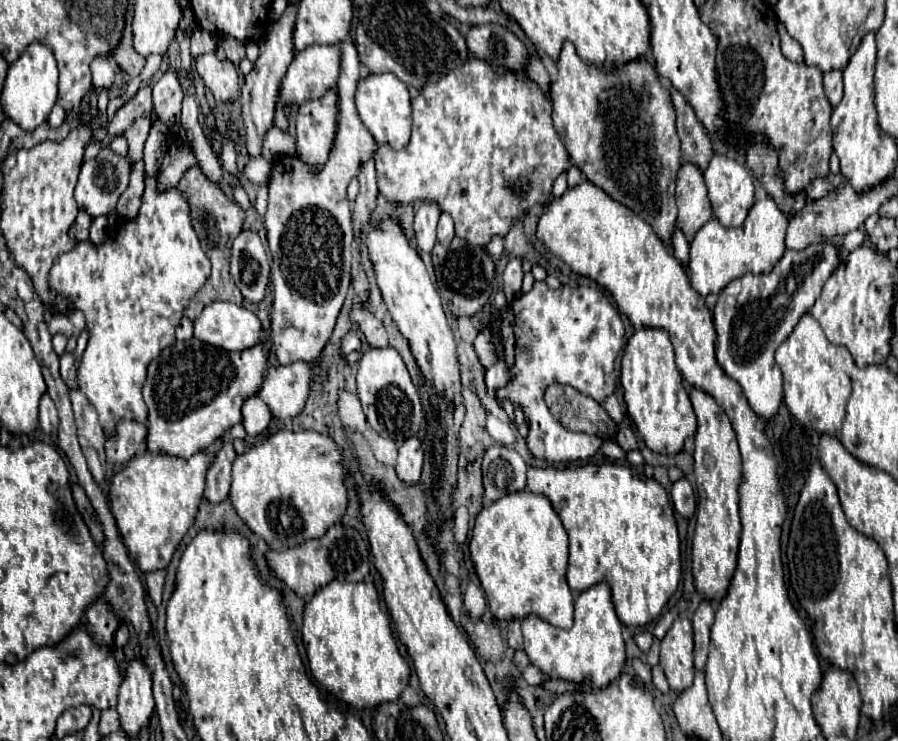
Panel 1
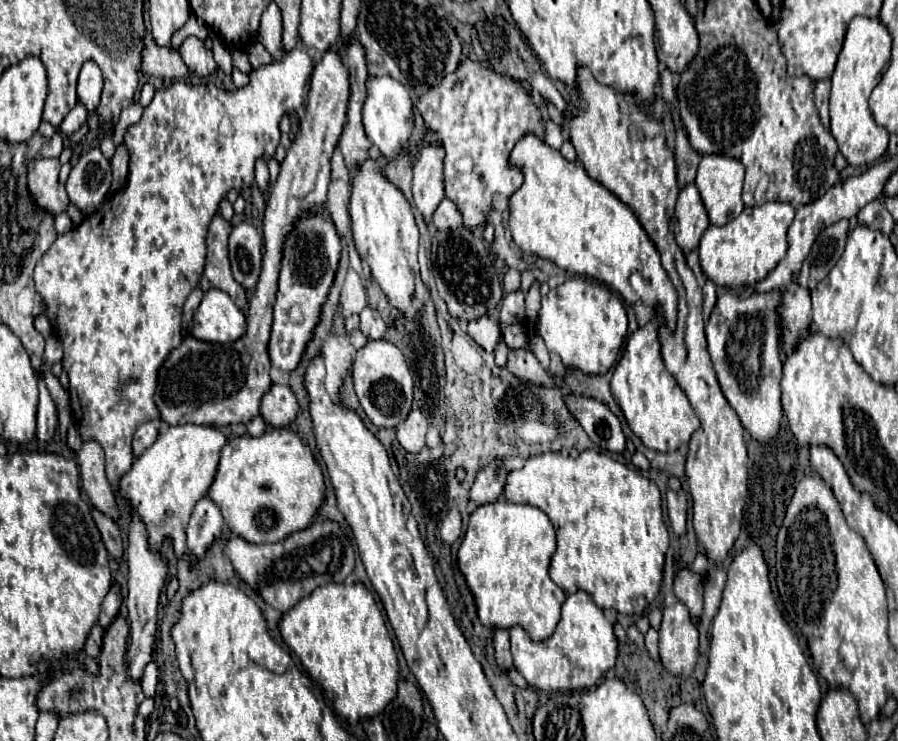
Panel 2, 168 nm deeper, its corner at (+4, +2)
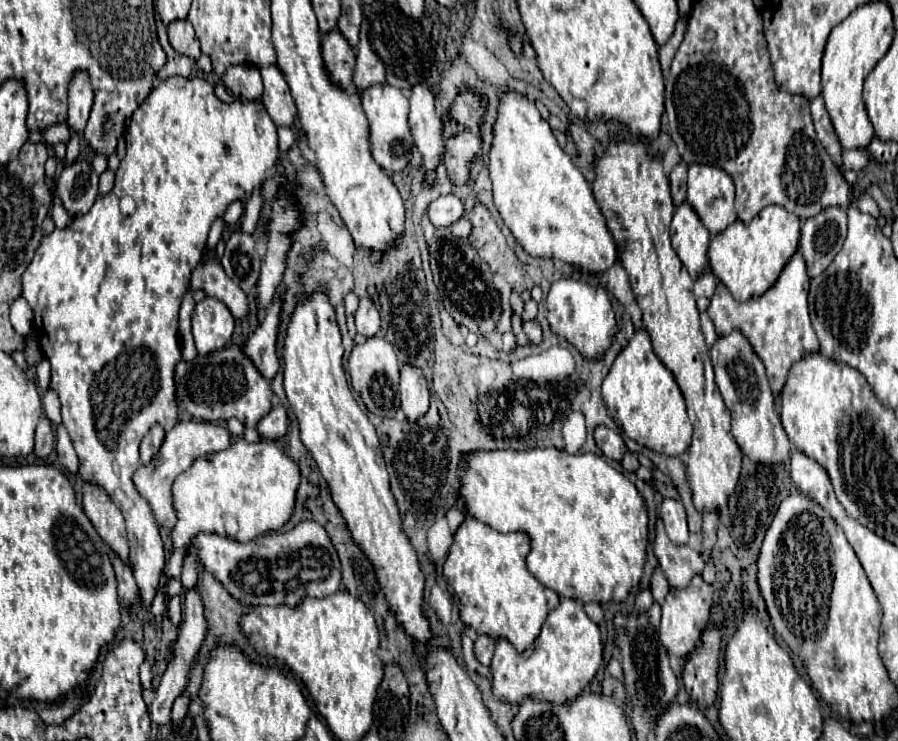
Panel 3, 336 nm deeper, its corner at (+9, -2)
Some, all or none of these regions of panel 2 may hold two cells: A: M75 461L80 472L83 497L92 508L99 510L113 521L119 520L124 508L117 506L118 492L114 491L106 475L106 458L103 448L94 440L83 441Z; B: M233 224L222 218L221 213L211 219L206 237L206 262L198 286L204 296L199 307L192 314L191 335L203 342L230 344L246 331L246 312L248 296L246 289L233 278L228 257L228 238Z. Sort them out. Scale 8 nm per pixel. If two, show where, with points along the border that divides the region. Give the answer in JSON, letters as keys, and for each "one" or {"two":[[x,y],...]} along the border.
{"A":"one","B":{"two":[[204,293],[212,287],[221,289],[244,311]]}}

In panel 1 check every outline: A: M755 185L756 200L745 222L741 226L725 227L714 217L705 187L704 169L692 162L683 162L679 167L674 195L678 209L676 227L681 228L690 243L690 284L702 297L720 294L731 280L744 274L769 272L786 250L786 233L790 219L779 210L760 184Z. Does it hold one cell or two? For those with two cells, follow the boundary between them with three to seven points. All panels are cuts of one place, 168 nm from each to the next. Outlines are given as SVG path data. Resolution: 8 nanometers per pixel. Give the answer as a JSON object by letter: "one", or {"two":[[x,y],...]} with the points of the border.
{"A":{"two":[[714,217],[711,217],[694,234],[690,243]]}}

